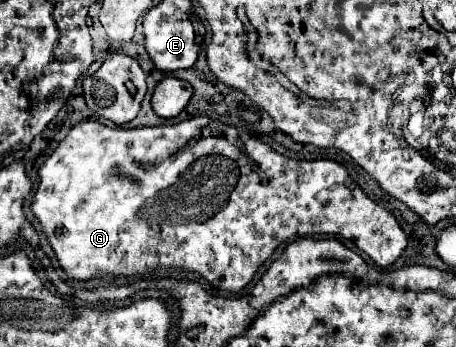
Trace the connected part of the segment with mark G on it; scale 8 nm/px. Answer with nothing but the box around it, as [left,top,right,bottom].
[31,115,407,293]

